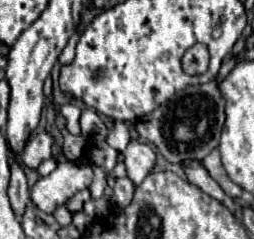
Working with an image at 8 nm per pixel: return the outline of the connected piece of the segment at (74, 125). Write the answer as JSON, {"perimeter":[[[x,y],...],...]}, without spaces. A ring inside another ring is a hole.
{"perimeter":[[[66,104],[60,107],[60,112],[66,119],[69,132],[73,135],[80,135],[81,129],[79,119],[81,116],[81,110],[73,104]]]}

